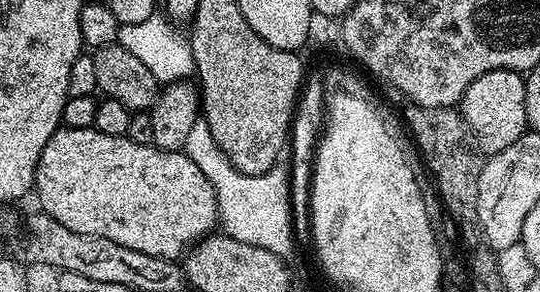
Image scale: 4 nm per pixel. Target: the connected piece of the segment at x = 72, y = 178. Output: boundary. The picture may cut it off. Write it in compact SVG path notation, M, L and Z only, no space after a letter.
M62 125L58 127L57 132L47 141L47 145L43 145L43 153L37 162L37 172L33 182L35 184L35 196L37 195L38 201L41 202L40 210L46 215L55 217L55 221L59 221L59 225L67 225L67 229L71 229L71 233L95 234L96 236L107 237L108 240L118 242L119 245L127 246L129 249L150 254L151 257L174 261L180 260L194 244L204 240L205 236L210 234L219 223L215 189L211 185L211 181L207 181L203 169L199 169L199 165L195 165L195 161L191 161L191 157L187 157L184 151L164 151L154 147L152 143L139 145L135 141L131 141L128 135L111 137L107 133L99 133L94 126L66 127Z

